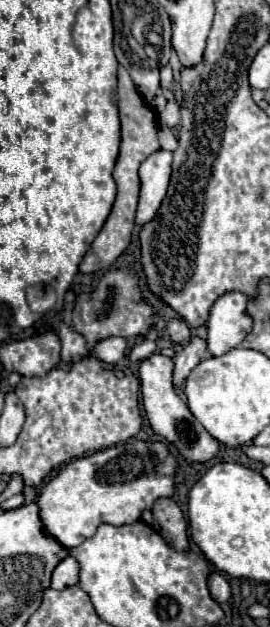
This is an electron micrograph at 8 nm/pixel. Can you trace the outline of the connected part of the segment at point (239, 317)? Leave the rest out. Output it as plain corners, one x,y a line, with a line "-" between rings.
230,291
216,299
206,321
208,327
208,351
212,357
220,357
238,347
246,333
250,333
250,315
246,313
248,297
242,291

